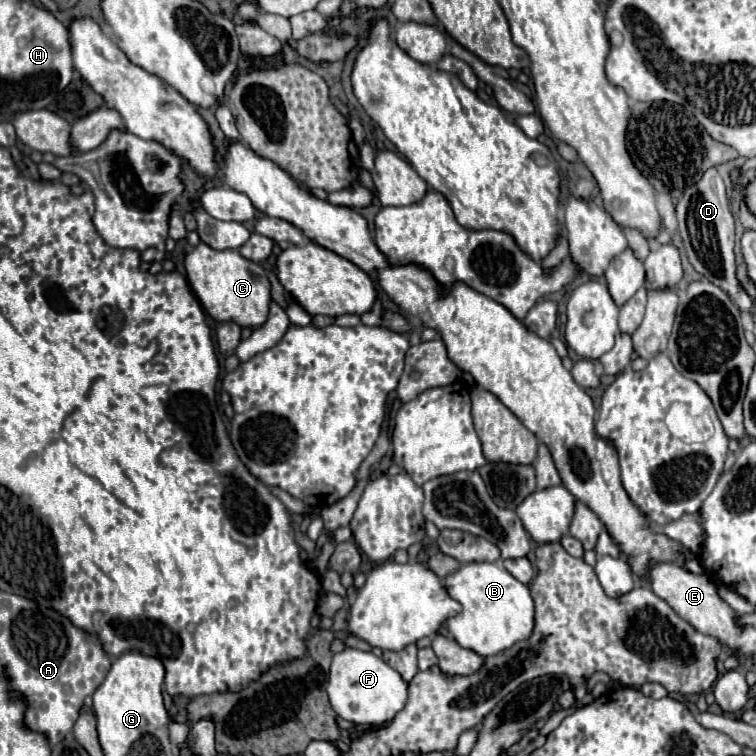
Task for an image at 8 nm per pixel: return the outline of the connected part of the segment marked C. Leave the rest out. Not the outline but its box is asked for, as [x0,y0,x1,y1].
[185,244,271,328]

